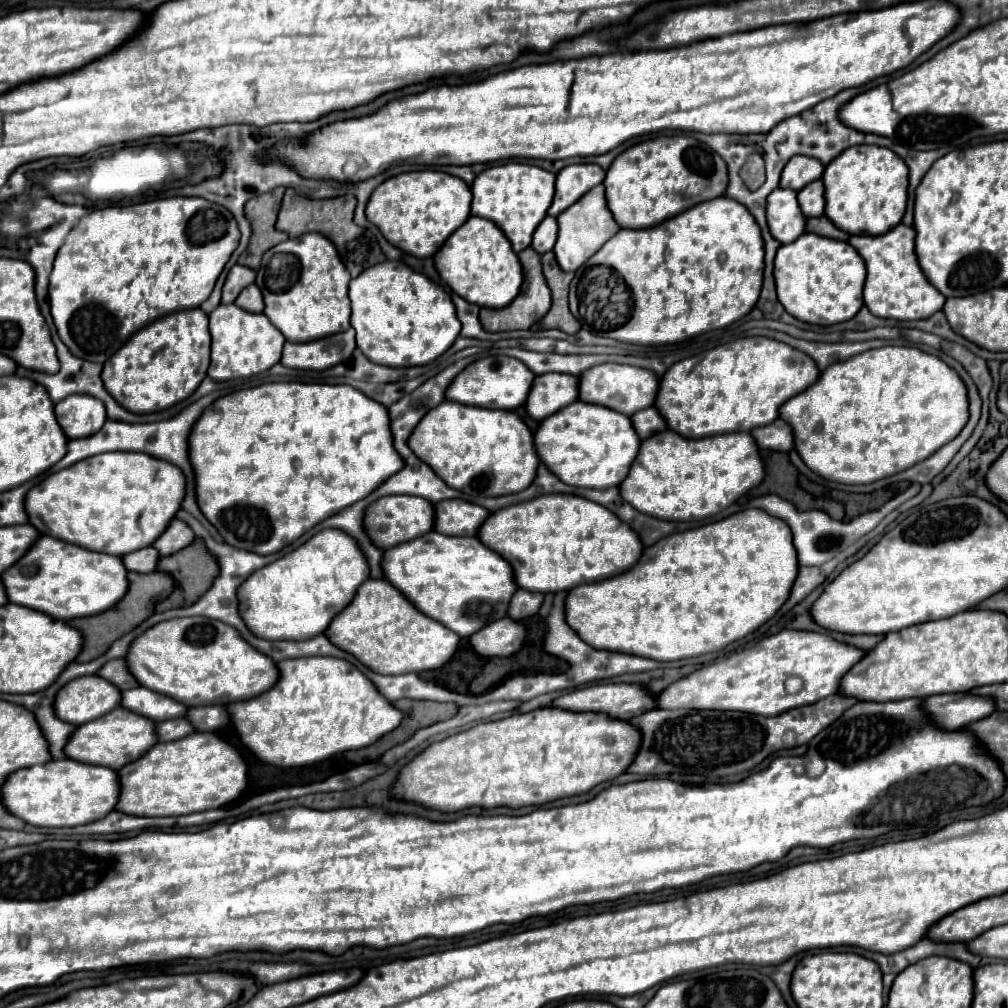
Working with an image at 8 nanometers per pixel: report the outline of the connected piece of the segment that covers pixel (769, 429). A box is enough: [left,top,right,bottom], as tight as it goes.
[752,420,794,452]

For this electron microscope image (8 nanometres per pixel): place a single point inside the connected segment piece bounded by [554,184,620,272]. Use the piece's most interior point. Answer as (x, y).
(585, 226)

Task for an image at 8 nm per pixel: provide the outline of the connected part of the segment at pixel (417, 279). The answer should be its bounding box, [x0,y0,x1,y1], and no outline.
[350,260,460,368]

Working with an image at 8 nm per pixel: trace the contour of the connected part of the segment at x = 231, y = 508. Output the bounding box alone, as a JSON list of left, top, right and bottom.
[188,382,402,554]

